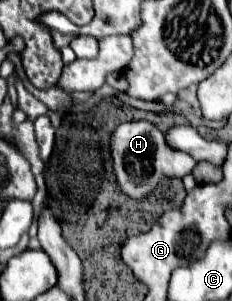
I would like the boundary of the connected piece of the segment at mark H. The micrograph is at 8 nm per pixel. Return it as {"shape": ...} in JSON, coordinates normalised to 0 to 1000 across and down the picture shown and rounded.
{"shape":[[[642,399],[513,412],[478,445],[470,472],[478,472],[478,532],[504,585],[504,618],[565,664],[625,664],[642,645],[659,645],[685,625],[703,598],[737,598],[746,578],[815,578],[849,545],[832,525],[815,525],[815,512],[737,498],[703,465],[694,432]]]}

